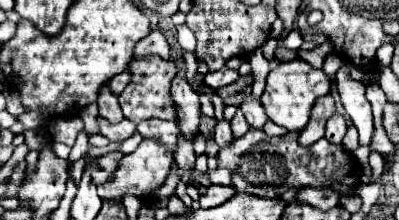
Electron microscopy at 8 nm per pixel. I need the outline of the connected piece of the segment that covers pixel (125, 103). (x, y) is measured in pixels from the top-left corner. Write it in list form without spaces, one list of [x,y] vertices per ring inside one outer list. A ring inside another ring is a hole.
[[[133,58],[129,64],[131,82],[127,88],[119,94],[119,104],[127,120],[139,124],[147,118],[159,118],[159,120],[177,120],[175,114],[175,102],[171,100],[171,82],[177,76],[177,66],[173,60],[163,62],[163,58]]]

